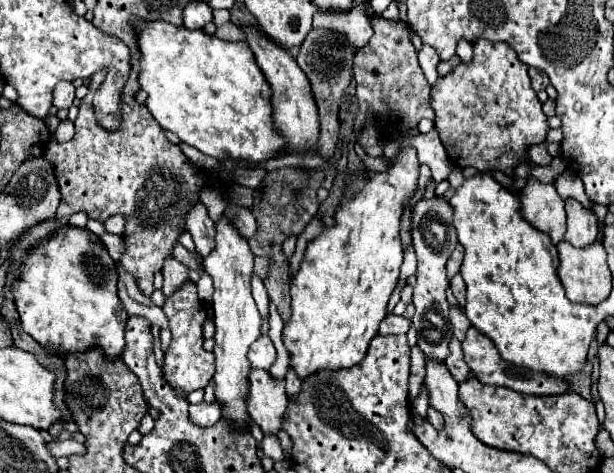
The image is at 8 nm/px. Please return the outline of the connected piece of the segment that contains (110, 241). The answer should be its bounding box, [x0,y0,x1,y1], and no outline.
[98,234,124,262]

